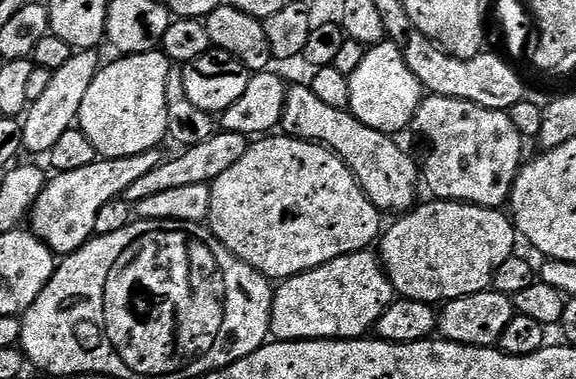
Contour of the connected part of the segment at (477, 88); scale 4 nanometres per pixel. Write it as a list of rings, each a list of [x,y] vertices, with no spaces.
[[[412,29],[410,33],[407,43],[402,43],[401,46],[403,58],[428,95],[465,100],[481,108],[508,112],[524,101],[523,82],[519,79],[518,72],[505,59],[490,52],[478,54],[475,58],[454,58],[439,43],[426,38],[420,30]]]

